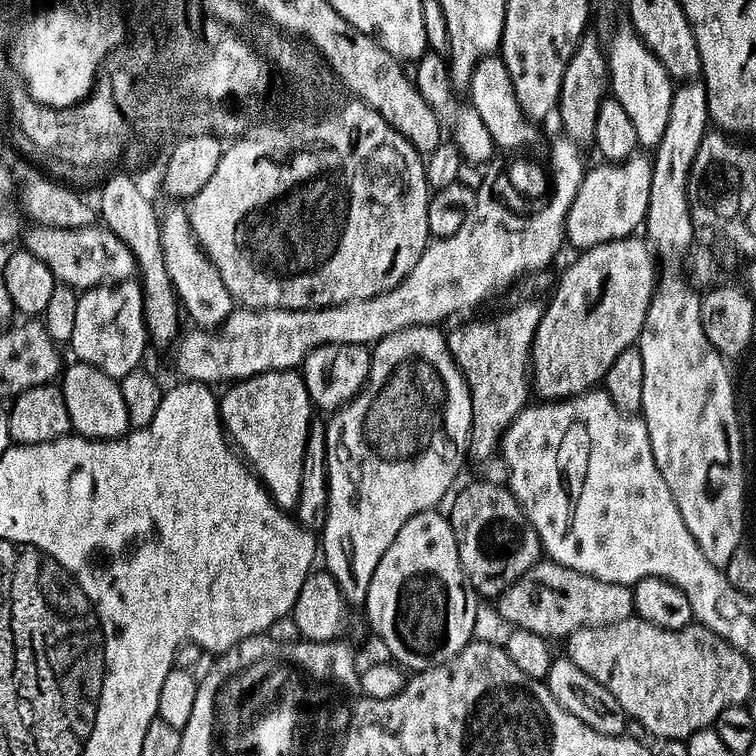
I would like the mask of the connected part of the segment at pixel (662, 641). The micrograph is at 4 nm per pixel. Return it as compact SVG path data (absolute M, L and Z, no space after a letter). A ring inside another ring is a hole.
M633 614L622 622L574 630L566 637L566 644L566 658L574 662L578 670L586 670L594 682L606 686L606 690L614 694L618 706L622 706L625 717L632 719L633 716L650 735L660 740L687 741L693 732L715 722L722 710L749 703L753 661L730 646L730 642L716 636L714 630L695 622L679 630L670 630Z

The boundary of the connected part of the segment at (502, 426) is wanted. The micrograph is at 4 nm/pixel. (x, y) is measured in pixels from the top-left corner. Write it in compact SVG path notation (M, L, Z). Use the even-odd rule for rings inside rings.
M524 300L509 312L500 312L485 320L468 320L457 328L447 329L448 349L464 375L472 399L468 450L473 461L483 462L497 455L504 431L529 403L532 343L543 313L541 301Z

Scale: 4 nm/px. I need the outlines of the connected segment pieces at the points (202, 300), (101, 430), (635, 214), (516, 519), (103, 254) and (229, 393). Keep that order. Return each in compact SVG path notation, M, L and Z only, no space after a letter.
M176 206L173 212L164 212L160 222L162 234L162 250L166 258L166 274L170 274L170 282L176 287L176 297L180 300L183 315L193 320L200 330L219 328L224 319L234 310L234 301L230 290L226 290L226 282L222 282L222 274L210 262L210 258L200 249L196 236L188 221L187 211Z
M79 362L63 369L58 383L62 398L66 398L66 411L70 414L72 432L84 436L87 440L116 440L129 431L126 401L120 389L121 381L117 377Z
M633 154L628 157L627 160L621 160L619 162L600 162L597 168L589 167L584 173L582 182L578 186L578 194L574 194L574 202L570 206L570 210L566 214L564 219L564 234L567 243L573 244L576 250L583 250L585 248L593 248L594 246L602 246L606 242L614 242L615 240L626 240L629 239L633 234L641 231L644 219L648 216L648 207L650 206L650 182L652 181L652 162L647 155L644 154Z
M477 483L468 484L460 493L455 493L450 523L456 535L464 579L481 597L495 598L538 563L542 549L534 526L528 521L524 507L514 498L512 489L505 485Z
M36 224L27 232L28 229L22 236L23 251L34 254L38 262L46 262L52 277L69 288L87 290L105 282L123 284L137 275L138 265L130 246L109 228L91 224L85 228L66 229Z
M290 368L263 372L229 383L224 390L218 403L225 433L260 477L260 483L271 494L277 508L295 509L298 490L302 490L302 462L308 430L314 423L314 405L303 375Z

